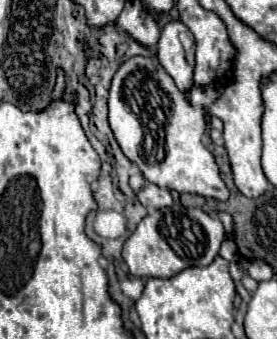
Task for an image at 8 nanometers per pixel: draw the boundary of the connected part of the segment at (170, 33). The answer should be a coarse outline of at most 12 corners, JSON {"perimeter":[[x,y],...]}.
{"perimeter":[[169,21],[157,57],[181,91],[191,87],[195,53],[185,51],[189,29]]}

